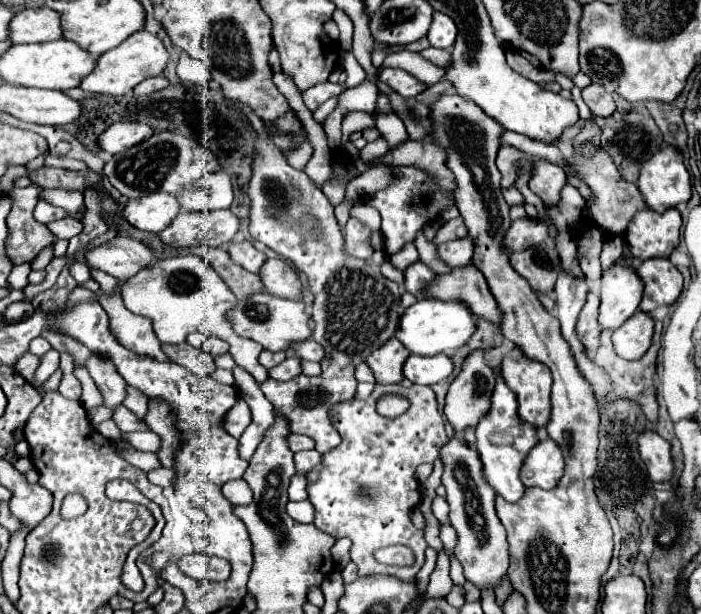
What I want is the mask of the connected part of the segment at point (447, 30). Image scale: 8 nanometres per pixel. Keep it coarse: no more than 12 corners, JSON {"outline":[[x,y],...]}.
{"outline":[[434,12],[426,38],[430,46],[450,50],[456,24]]}

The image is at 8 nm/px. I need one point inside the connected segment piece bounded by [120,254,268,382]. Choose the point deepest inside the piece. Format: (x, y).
(181, 295)

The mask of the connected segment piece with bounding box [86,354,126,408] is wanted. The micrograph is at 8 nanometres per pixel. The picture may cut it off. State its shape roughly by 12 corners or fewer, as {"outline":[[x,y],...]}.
{"outline":[[90,354],[86,368],[104,404],[116,408],[126,382],[112,360]]}

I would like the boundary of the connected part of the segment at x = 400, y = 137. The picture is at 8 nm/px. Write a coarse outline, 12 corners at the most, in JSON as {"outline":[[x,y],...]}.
{"outline":[[376,112],[378,132],[390,148],[408,138],[396,114]]}

